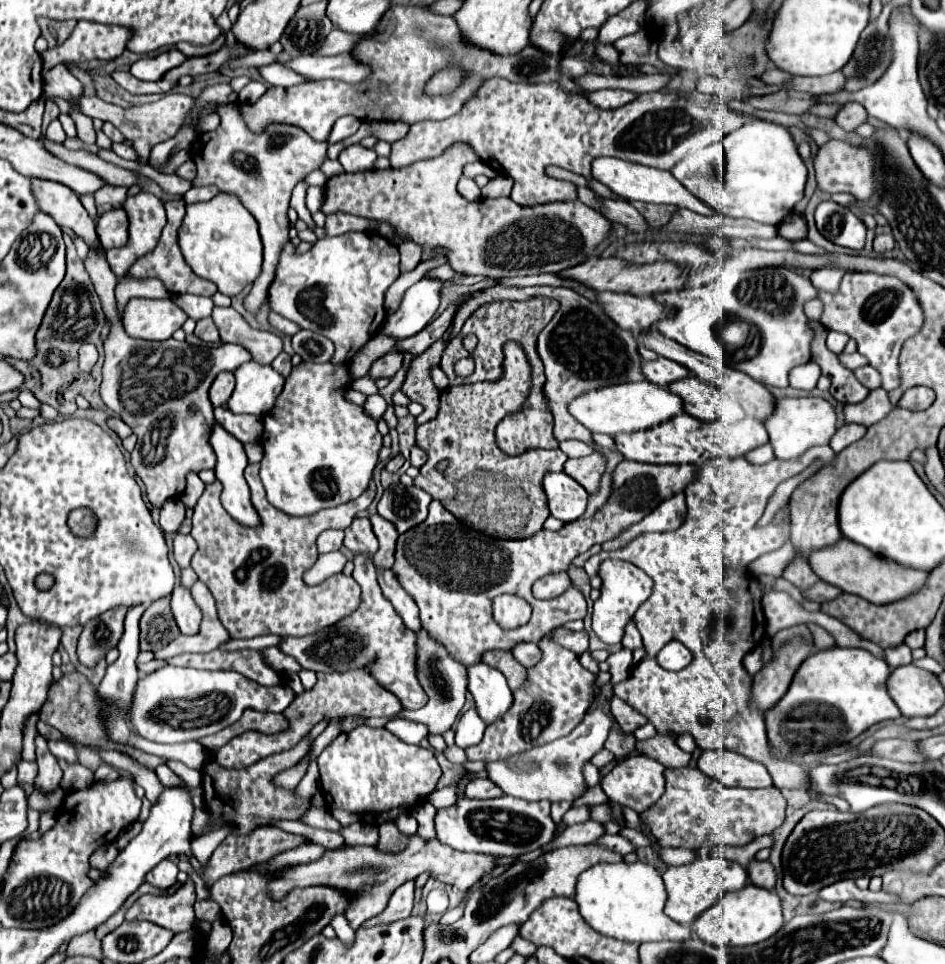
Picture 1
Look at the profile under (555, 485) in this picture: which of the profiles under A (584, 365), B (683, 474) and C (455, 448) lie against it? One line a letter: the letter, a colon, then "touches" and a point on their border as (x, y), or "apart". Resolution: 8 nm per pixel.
A: touches (576, 482)
B: touches (573, 520)
C: touches (544, 489)

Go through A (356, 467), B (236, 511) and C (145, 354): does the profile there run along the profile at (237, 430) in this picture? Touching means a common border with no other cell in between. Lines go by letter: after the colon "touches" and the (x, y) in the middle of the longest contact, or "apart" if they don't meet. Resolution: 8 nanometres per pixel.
A: touches (262, 428)
B: touches (229, 433)
C: touches (214, 416)

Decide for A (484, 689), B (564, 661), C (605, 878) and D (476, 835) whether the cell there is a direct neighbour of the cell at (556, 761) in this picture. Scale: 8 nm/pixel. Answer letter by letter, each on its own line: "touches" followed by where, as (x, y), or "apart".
A: apart
B: touches (538, 745)
C: apart
D: touches (527, 800)

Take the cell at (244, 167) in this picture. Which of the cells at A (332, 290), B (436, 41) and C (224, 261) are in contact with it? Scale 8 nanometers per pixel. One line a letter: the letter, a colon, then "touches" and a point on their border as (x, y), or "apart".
A: touches (275, 272)
B: touches (273, 125)
C: touches (258, 228)

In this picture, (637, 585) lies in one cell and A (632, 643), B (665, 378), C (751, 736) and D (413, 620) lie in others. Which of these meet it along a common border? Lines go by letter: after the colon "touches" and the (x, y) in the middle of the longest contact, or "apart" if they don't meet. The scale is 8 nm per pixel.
A: touches (625, 632)
B: apart
C: touches (636, 566)
D: apart

